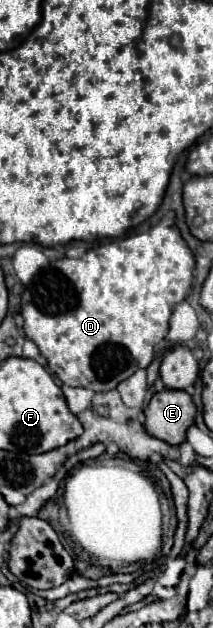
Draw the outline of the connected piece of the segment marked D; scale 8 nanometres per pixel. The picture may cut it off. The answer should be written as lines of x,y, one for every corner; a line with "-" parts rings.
171,211
147,232
103,243
79,259
63,257
51,261
23,291
21,313
25,317
25,335
35,341
49,367
65,385
85,387
95,393
111,391
153,361
153,349
167,335
173,307
191,289
193,267
195,257
175,226
175,214

